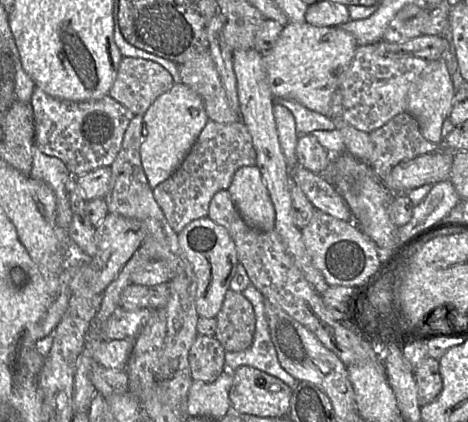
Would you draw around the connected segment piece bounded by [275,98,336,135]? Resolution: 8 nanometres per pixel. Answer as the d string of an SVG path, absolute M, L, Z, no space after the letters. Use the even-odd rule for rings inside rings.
M275 98L278 103L291 111L295 118L296 131L299 135L309 134L313 131L331 131L336 128L331 116L325 116L309 110L295 100L288 98Z

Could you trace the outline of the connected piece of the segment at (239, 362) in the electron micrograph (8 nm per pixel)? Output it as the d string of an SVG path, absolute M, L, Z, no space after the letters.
M251 284L242 293L254 308L256 319L254 339L252 345L246 350L226 351L224 367L231 370L236 370L241 366L252 367L280 379L294 389L300 381L291 376L278 360L265 317L265 297Z

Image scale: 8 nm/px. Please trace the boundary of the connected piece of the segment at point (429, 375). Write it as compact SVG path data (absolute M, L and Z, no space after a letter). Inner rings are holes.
M424 358L413 368L417 385L418 401L421 406L432 403L441 393L443 382L440 375L439 360Z

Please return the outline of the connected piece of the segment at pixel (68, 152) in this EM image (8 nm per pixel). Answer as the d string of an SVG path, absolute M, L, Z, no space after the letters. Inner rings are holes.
M38 86L33 90L30 105L34 115L34 145L44 154L60 159L75 177L112 165L135 115L109 96L72 102L54 98Z

